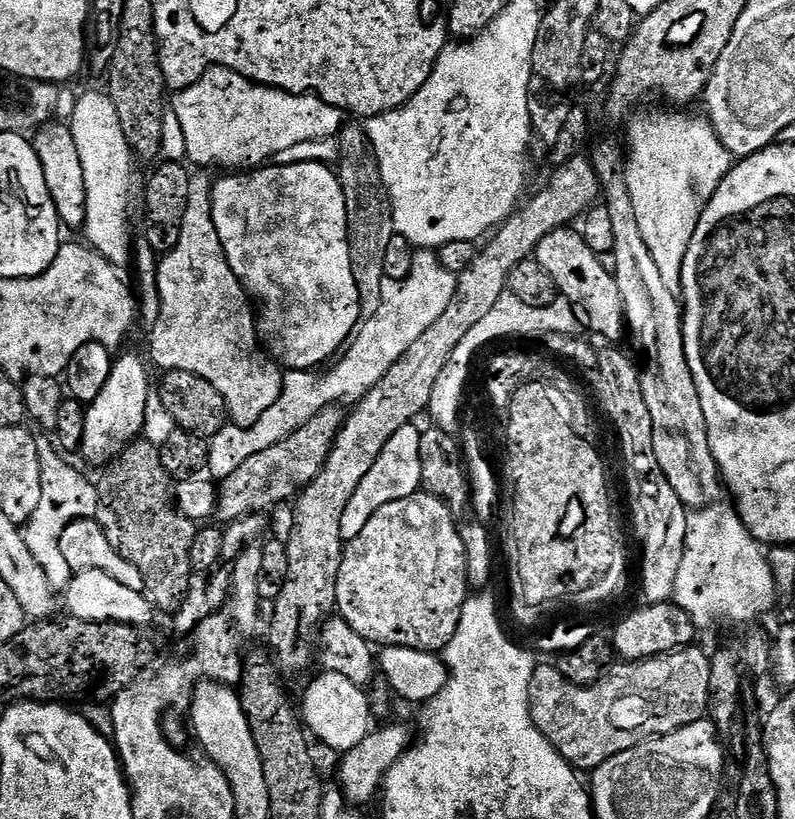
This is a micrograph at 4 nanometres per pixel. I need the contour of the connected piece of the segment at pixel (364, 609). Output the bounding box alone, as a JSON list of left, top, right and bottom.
[336,490,470,653]

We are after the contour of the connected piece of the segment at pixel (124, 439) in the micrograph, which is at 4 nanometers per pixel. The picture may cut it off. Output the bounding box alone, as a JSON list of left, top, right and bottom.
[80,352,150,466]

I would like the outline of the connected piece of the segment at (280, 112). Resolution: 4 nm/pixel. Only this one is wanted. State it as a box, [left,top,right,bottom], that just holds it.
[170,68,346,170]

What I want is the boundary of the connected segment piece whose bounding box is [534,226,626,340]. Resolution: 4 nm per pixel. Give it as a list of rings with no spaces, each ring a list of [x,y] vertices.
[[[565,226],[546,234],[542,242],[538,242],[534,259],[542,265],[554,278],[559,288],[559,295],[570,300],[582,313],[587,327],[592,327],[600,336],[609,336],[618,340],[624,335],[626,321],[624,318],[624,303],[618,290],[615,275],[603,264],[605,262],[584,241],[575,227]]]

